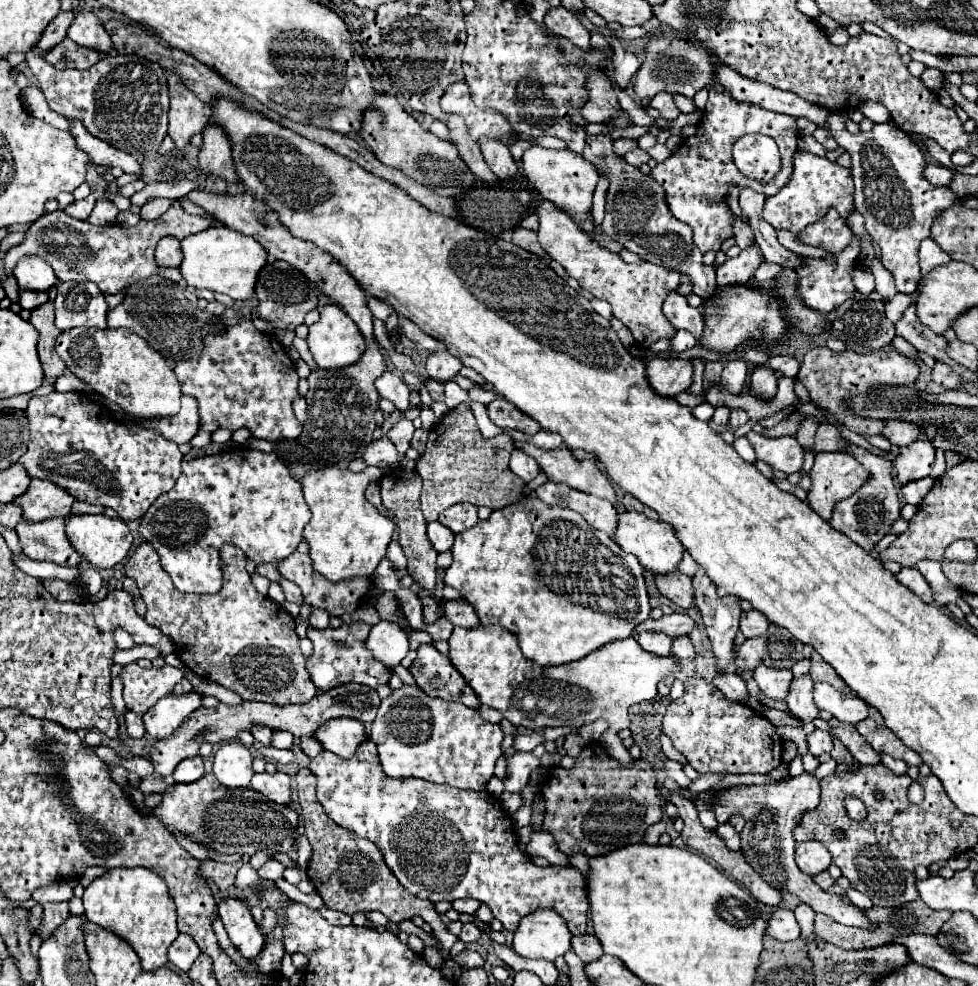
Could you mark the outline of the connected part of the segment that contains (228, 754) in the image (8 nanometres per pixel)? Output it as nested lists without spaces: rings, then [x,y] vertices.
[[[239,741],[225,743],[215,753],[213,775],[225,787],[249,787],[249,781],[253,777],[251,761],[253,757],[245,745],[241,745]]]

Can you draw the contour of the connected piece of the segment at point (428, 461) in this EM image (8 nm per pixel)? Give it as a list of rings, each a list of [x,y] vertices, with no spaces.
[[[467,403],[457,405],[429,431],[427,451],[417,463],[417,473],[423,479],[421,511],[425,521],[435,521],[447,507],[455,503],[485,505],[501,509],[525,499],[523,481],[509,469],[509,457],[515,449],[511,435],[501,433],[493,439],[481,435],[473,411]]]

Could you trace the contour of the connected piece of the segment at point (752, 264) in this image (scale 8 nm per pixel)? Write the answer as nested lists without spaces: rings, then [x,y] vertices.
[[[751,245],[741,251],[739,257],[727,259],[723,265],[717,265],[717,283],[743,283],[749,281],[755,273],[755,269],[763,263],[763,255],[759,251],[759,245]]]

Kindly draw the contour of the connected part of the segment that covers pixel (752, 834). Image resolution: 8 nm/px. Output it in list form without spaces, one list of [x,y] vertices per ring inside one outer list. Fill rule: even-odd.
[[[801,773],[791,777],[789,781],[771,783],[771,785],[735,785],[717,791],[695,793],[695,801],[715,801],[709,811],[715,813],[719,821],[731,815],[745,817],[745,827],[741,835],[741,853],[747,863],[771,885],[783,893],[791,893],[799,897],[803,903],[813,907],[817,913],[825,913],[843,925],[853,927],[873,927],[867,917],[853,907],[851,903],[843,903],[839,895],[831,895],[817,887],[813,879],[799,871],[793,855],[795,855],[795,837],[793,829],[799,825],[803,815],[819,805],[819,781],[813,773]]]

